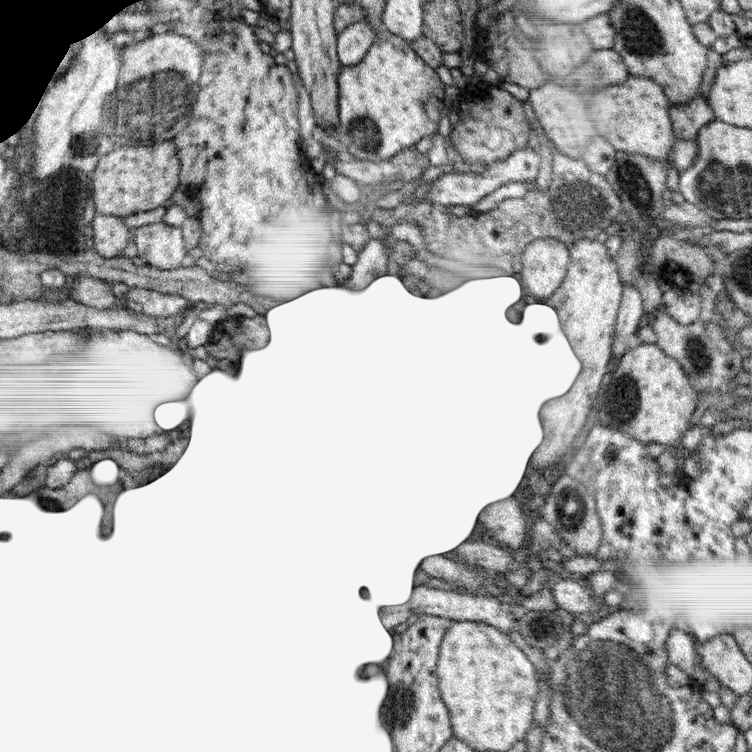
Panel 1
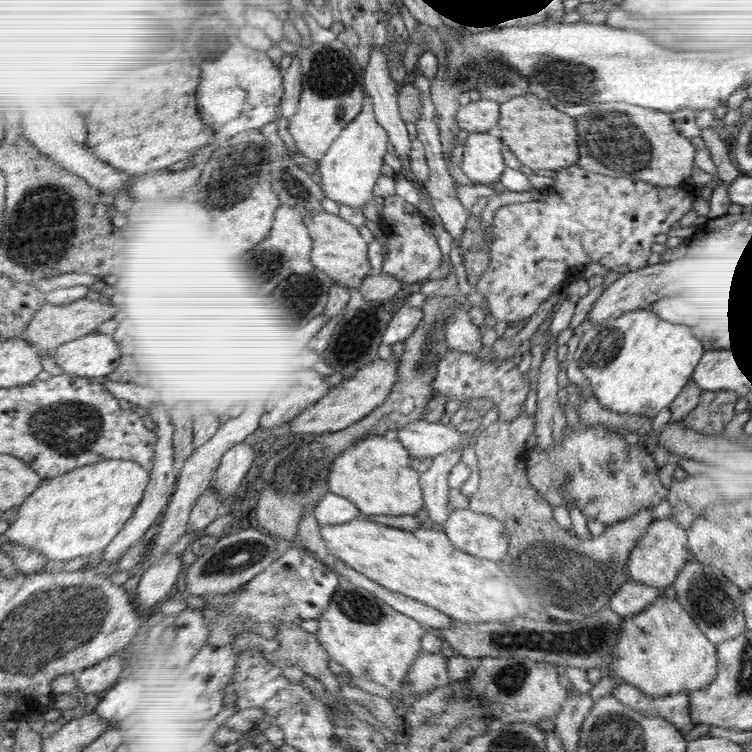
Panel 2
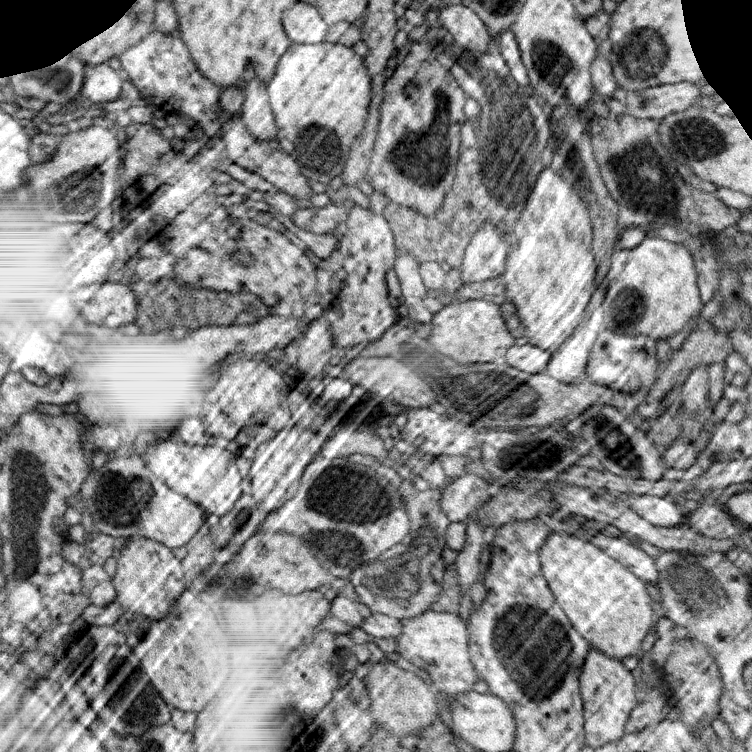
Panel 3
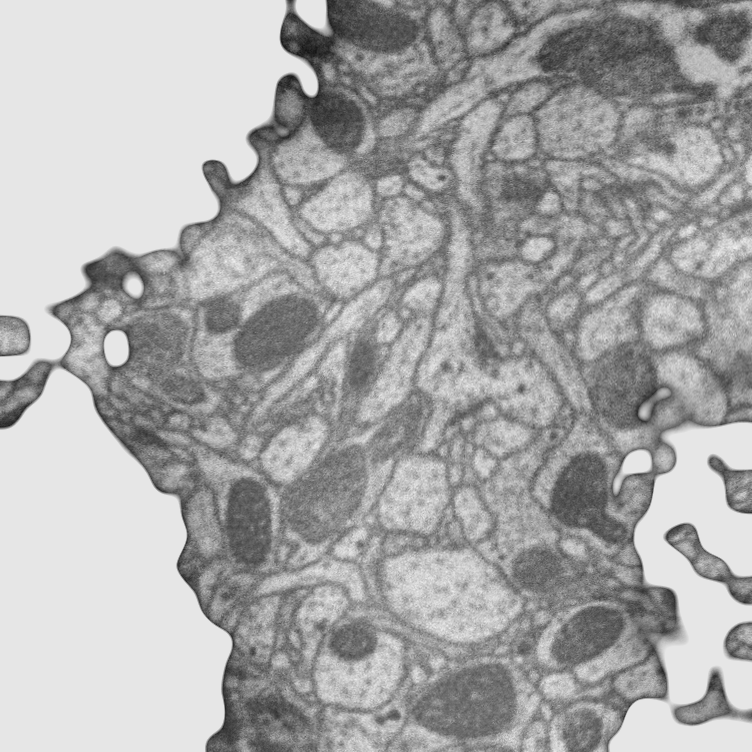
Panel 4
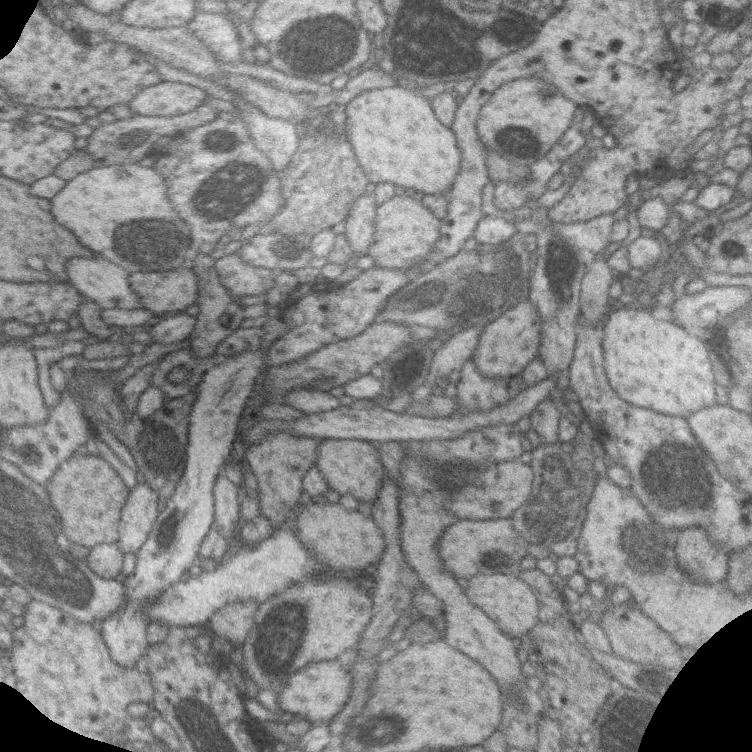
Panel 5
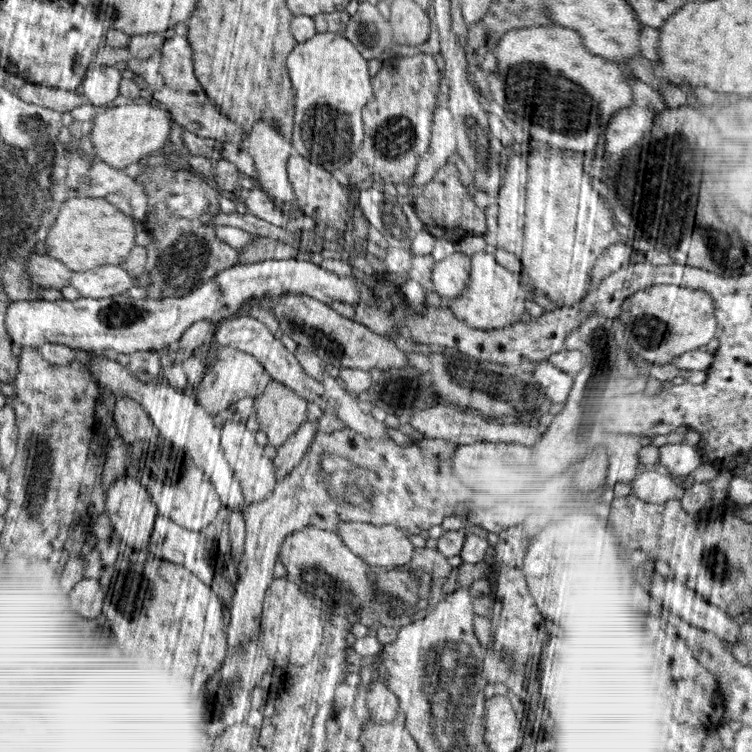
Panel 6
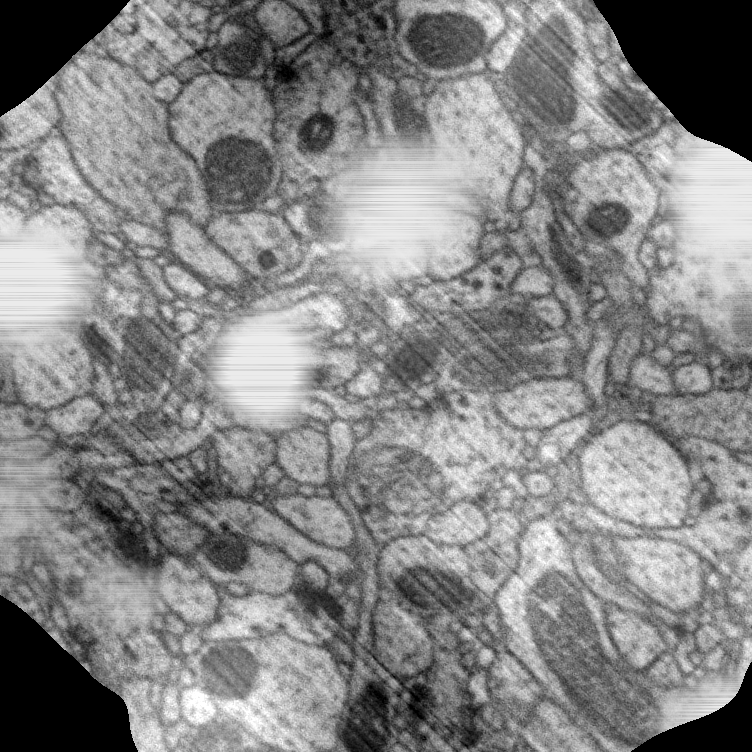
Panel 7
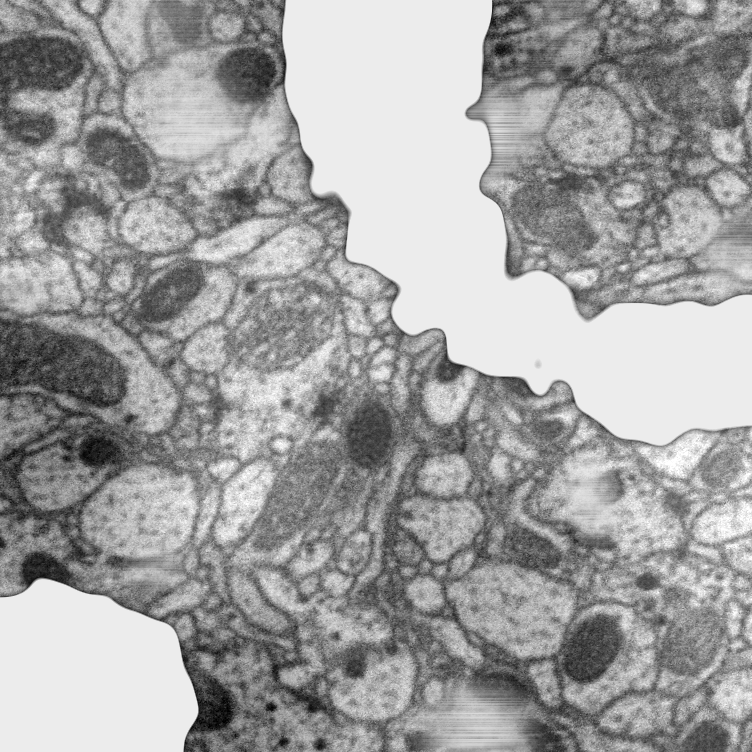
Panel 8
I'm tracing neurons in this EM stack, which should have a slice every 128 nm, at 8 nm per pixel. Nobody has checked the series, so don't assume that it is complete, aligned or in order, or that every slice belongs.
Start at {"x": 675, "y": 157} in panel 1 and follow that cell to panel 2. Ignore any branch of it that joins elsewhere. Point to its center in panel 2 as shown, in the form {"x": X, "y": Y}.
{"x": 675, "y": 709}

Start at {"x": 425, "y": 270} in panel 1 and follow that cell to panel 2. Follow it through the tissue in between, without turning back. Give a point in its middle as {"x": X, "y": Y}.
{"x": 435, "y": 483}

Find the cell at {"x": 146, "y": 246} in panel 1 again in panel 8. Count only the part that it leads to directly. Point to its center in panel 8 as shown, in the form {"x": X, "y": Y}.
{"x": 538, "y": 103}

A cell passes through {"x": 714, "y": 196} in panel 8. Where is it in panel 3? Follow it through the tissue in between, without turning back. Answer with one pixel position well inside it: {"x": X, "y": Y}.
{"x": 101, "y": 86}

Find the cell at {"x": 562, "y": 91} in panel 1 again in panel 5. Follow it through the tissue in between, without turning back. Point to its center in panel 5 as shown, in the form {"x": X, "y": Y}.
{"x": 169, "y": 99}

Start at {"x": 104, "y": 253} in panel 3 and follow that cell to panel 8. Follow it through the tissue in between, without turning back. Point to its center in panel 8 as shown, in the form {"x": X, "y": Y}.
{"x": 592, "y": 129}

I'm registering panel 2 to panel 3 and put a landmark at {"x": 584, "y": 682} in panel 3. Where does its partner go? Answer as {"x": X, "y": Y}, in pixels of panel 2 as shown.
{"x": 25, "y": 462}

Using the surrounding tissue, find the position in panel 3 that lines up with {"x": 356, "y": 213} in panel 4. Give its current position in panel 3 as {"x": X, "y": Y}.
{"x": 223, "y": 463}

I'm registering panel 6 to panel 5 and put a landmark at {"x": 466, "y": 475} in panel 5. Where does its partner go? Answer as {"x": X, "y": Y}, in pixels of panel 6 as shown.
{"x": 358, "y": 505}

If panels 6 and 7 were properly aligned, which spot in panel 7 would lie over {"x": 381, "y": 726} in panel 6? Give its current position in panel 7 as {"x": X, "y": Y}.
{"x": 522, "y": 698}

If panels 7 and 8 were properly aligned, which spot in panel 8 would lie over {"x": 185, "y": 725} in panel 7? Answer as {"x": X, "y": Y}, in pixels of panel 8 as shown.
{"x": 224, "y": 8}

